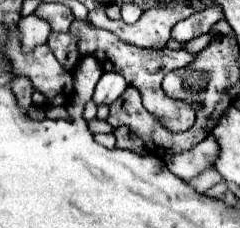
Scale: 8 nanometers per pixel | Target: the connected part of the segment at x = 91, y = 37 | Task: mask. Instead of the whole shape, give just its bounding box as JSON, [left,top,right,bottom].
[69,19,200,131]

